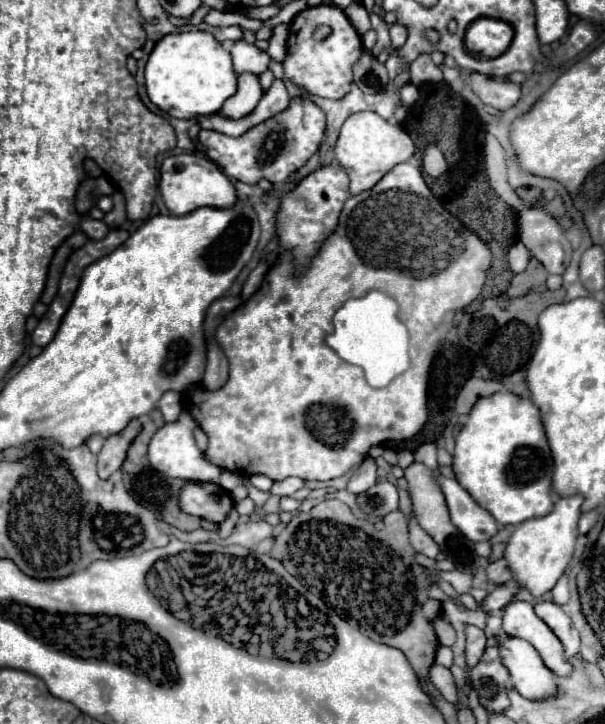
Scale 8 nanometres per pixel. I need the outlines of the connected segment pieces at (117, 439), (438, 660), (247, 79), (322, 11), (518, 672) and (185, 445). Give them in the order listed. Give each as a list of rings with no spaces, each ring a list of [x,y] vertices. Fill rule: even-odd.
[[[131,420],[125,430],[109,436],[105,440],[101,452],[97,454],[97,474],[99,474],[99,478],[109,478],[113,472],[117,472],[121,468],[121,464],[127,456],[127,448],[139,432],[141,432],[141,422]]]
[[[439,646],[437,654],[435,654],[435,664],[441,664],[441,666],[449,668],[453,664],[453,652],[447,646]]]
[[[241,74],[237,80],[237,92],[229,100],[225,100],[225,104],[219,108],[217,114],[229,120],[241,120],[255,110],[261,96],[263,90],[259,84],[259,76]]]
[[[319,4],[313,8],[305,8],[289,24],[287,56],[283,60],[283,72],[289,82],[293,82],[295,86],[303,88],[309,94],[341,100],[351,90],[351,82],[353,82],[351,66],[359,60],[361,52],[363,52],[361,36],[351,24],[351,20],[347,18],[347,14],[335,4]],[[321,24],[331,26],[333,32],[323,42],[315,42],[313,32]]]
[[[505,636],[497,640],[497,646],[499,658],[511,674],[511,684],[521,696],[529,700],[545,700],[557,694],[557,676],[543,664],[537,650],[529,642]]]
[[[181,412],[177,422],[165,424],[163,428],[159,428],[151,442],[149,442],[149,450],[147,450],[147,458],[151,462],[151,466],[163,474],[165,478],[183,478],[183,480],[195,480],[195,482],[215,482],[219,484],[219,474],[221,468],[213,466],[211,462],[207,462],[203,458],[203,452],[197,448],[195,438],[193,438],[193,428],[195,428],[195,420],[191,418],[189,412]]]

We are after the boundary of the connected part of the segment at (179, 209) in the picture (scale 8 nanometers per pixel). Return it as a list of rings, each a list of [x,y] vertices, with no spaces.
[[[181,152],[163,160],[159,190],[161,190],[165,206],[175,216],[189,214],[191,210],[197,210],[199,206],[215,206],[219,210],[227,210],[227,206],[235,206],[237,202],[233,182],[211,160],[195,152]]]

